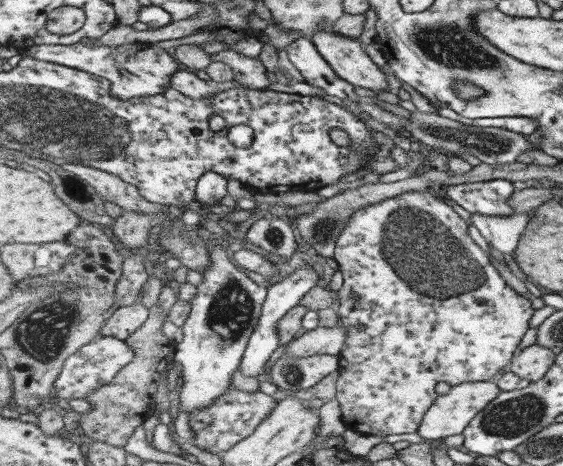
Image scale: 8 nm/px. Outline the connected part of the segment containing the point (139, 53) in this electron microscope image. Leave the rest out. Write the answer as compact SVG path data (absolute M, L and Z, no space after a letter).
M81 42L64 46L33 45L25 49L22 54L91 72L93 75L101 75L101 77L111 81L111 93L115 99L121 99L121 101L127 101L133 97L151 97L151 95L165 93L165 89L173 86L173 82L171 82L173 75L181 69L179 61L171 57L163 47L157 47L156 43L135 42L119 47Z

